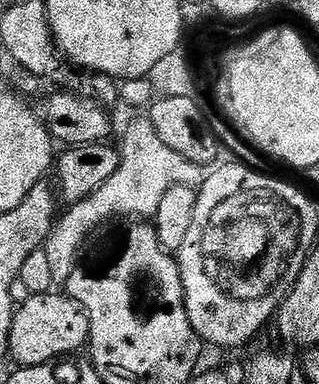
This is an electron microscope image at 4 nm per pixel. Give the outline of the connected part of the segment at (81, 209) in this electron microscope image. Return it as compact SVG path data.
M147 116L136 118L124 130L124 143L119 143L120 167L102 188L98 188L90 196L71 203L68 211L57 217L50 236L44 241L50 269L57 284L67 284L70 276L76 271L81 261L80 249L84 241L99 228L103 222L111 218L120 218L123 214L141 214L141 219L151 219L158 212L158 204L162 204L162 196L175 186L195 186L199 188L206 177L205 167L186 160L178 152L173 152L154 132L154 124Z

